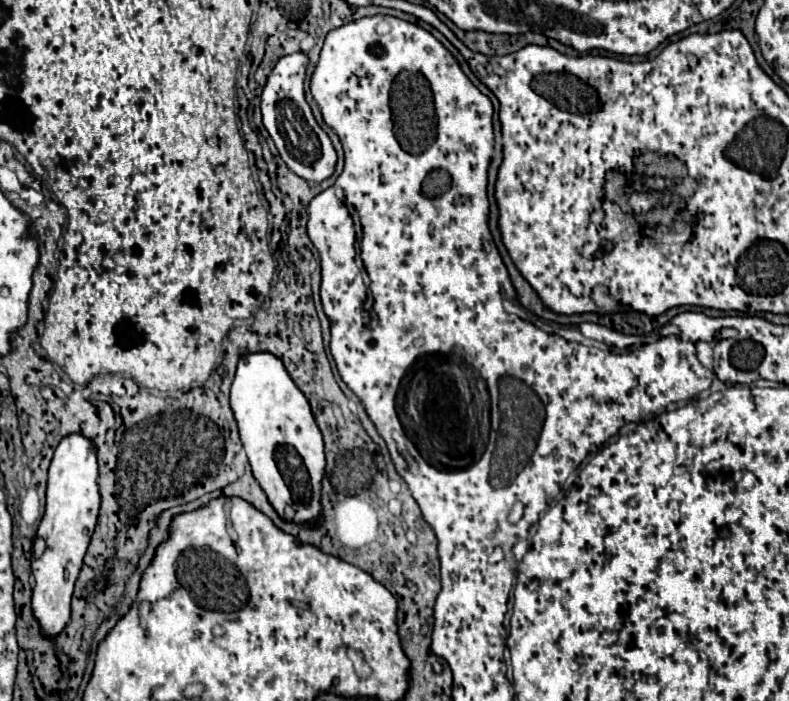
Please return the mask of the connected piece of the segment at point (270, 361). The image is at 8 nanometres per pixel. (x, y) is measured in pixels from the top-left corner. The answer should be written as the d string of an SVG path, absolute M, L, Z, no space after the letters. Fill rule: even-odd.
M268 352L242 356L232 382L230 404L252 474L266 492L272 508L288 522L318 528L324 518L320 502L326 466L322 434L306 396L292 382L284 364Z

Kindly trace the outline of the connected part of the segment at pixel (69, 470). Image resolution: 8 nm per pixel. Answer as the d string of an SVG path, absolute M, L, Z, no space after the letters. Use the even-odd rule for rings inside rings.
M70 434L62 438L50 464L46 512L38 526L38 536L44 538L46 550L40 558L32 560L32 574L36 578L32 594L32 612L46 638L60 636L70 622L70 598L74 582L82 568L82 560L88 550L100 508L100 494L96 480L98 480L98 464L94 444L80 434Z

